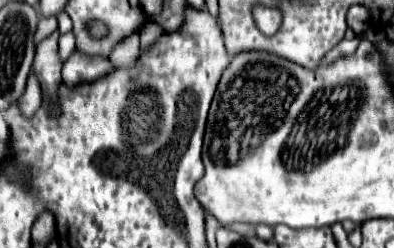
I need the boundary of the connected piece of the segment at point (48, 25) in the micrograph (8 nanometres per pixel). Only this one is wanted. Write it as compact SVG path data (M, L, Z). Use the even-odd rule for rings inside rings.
M41 17L37 33L35 33L35 41L41 41L41 39L49 37L55 29L57 29L57 19L55 17Z

